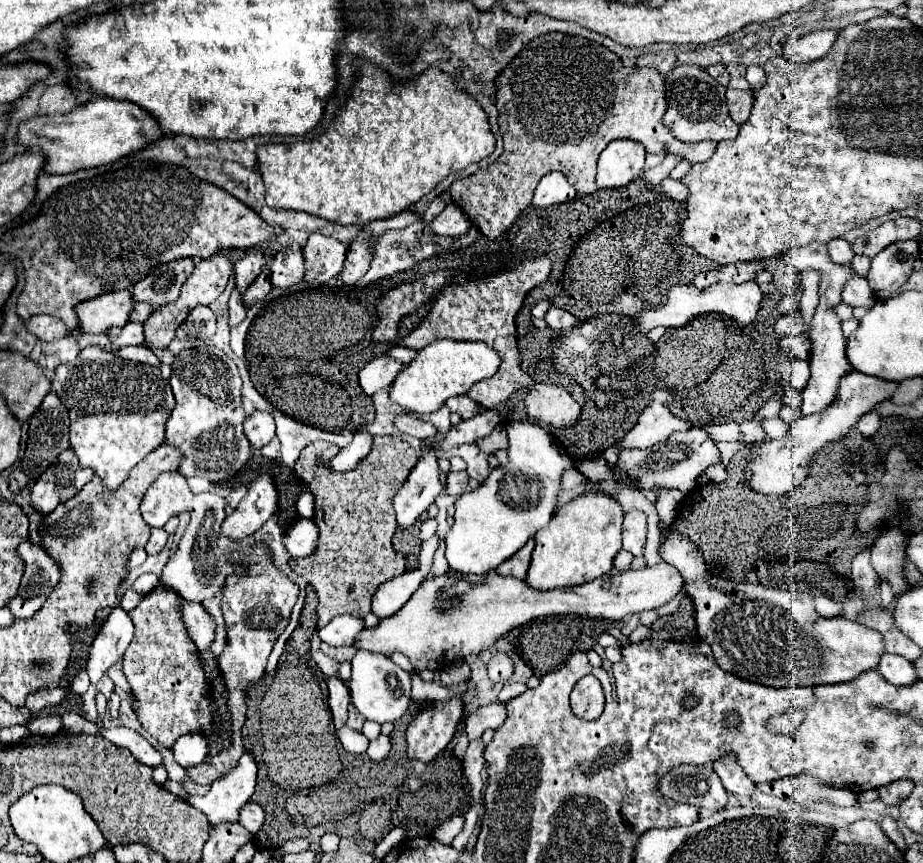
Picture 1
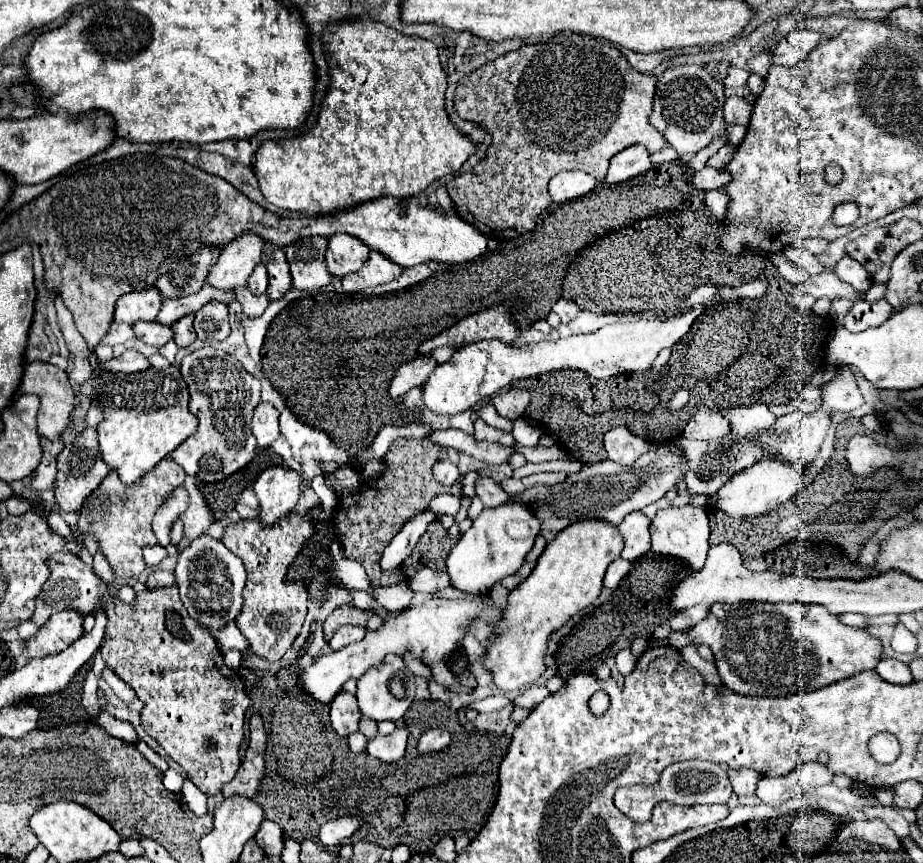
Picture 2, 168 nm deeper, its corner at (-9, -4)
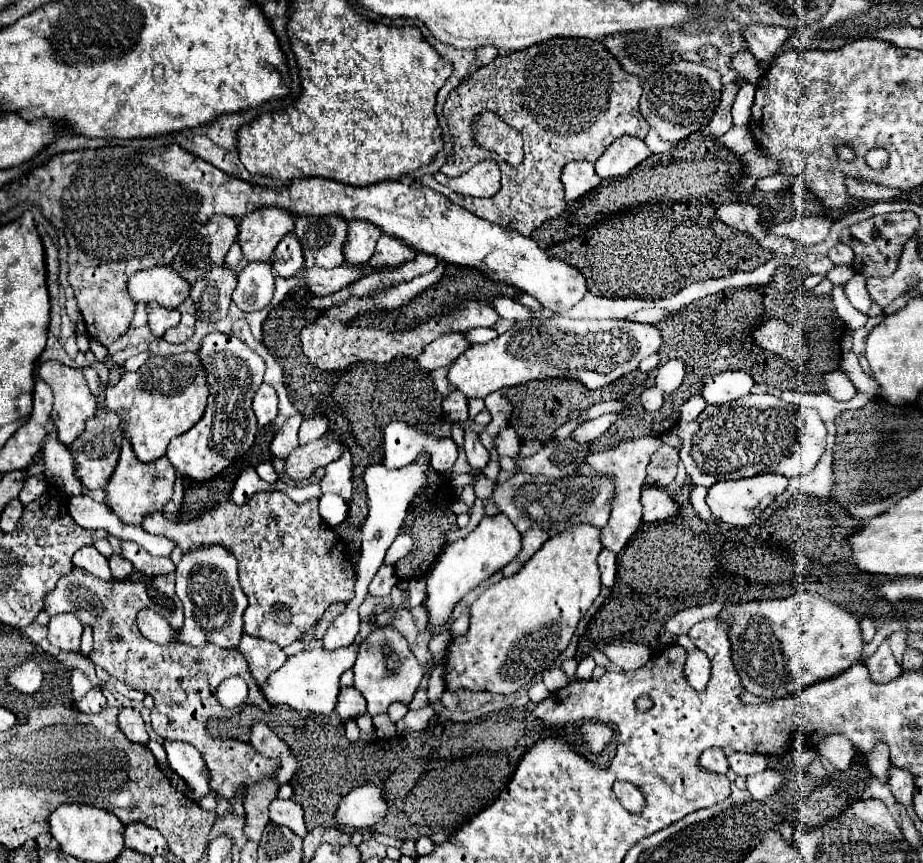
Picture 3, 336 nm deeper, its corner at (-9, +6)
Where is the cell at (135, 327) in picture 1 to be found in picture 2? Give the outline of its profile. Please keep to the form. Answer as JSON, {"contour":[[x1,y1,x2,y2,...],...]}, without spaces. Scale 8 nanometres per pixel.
{"contour":[[136,322,134,332,140,340,144,340,146,344,156,346,156,348,164,346,174,336,170,326,164,326,164,324,158,324,158,322]]}

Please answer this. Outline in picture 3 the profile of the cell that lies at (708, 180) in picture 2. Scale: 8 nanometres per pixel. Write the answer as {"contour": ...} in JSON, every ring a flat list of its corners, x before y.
{"contour":[[770,174,770,176,764,176,756,182,756,188,762,190,762,192,774,192,774,190,782,190,782,188,788,188,792,184,792,180,784,174]]}

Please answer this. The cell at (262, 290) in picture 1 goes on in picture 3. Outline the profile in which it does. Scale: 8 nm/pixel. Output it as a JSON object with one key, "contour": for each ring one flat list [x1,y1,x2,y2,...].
{"contour":[[290,232,278,242,278,246,272,254,272,268,282,278,292,278,302,268,302,262,304,262,304,258,300,252,300,244,298,244,294,232]]}

